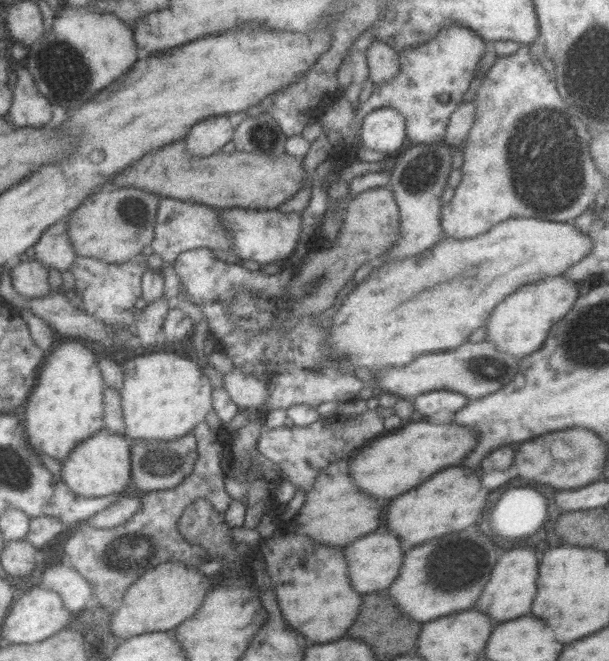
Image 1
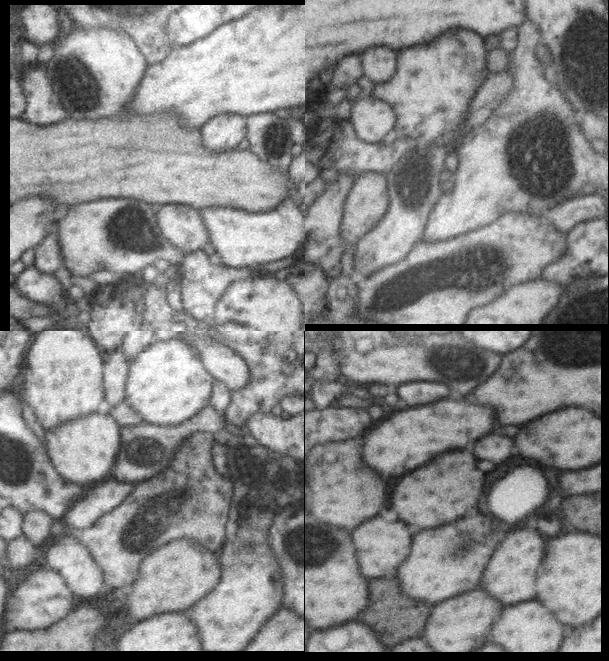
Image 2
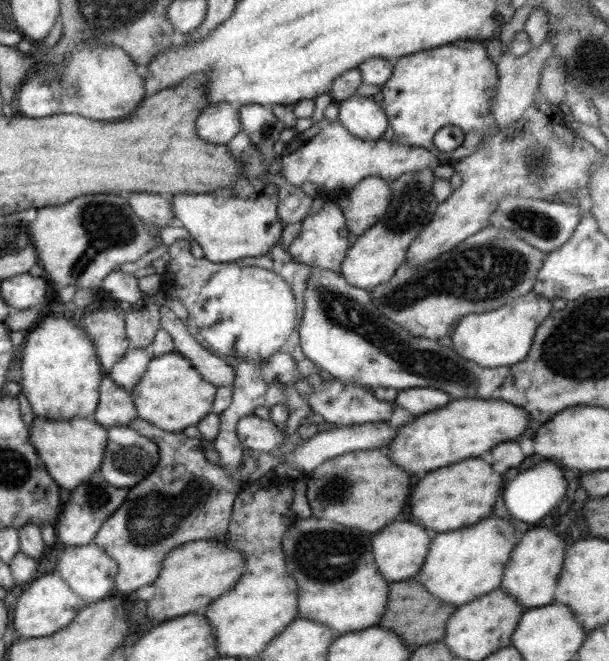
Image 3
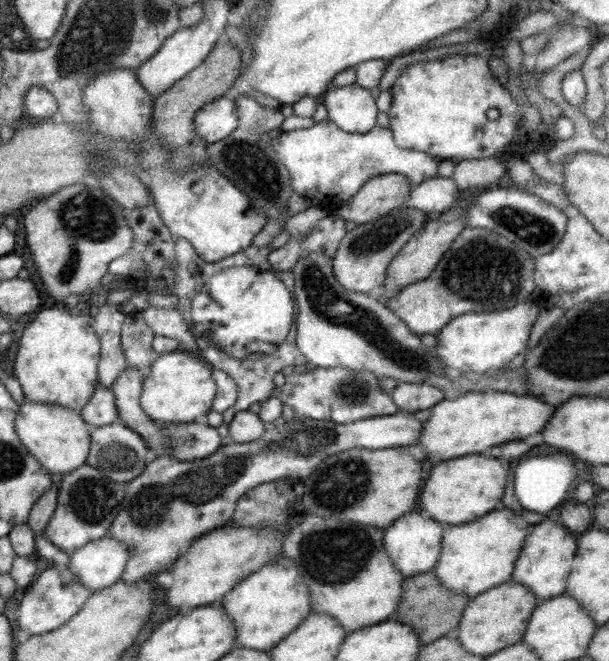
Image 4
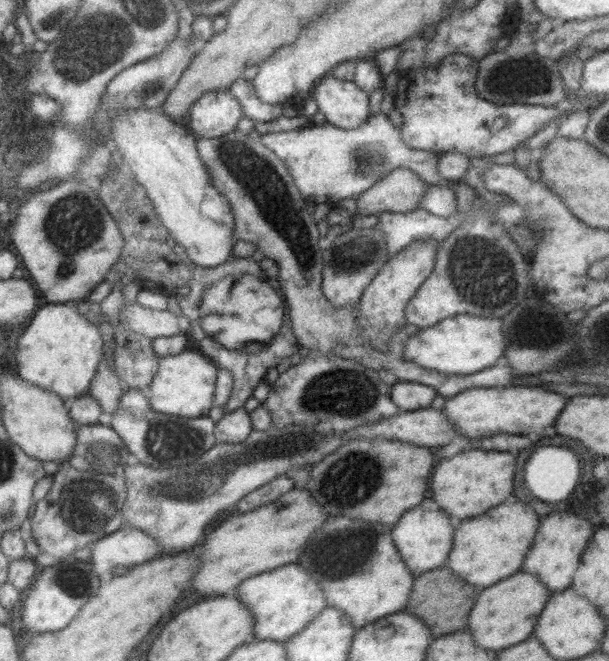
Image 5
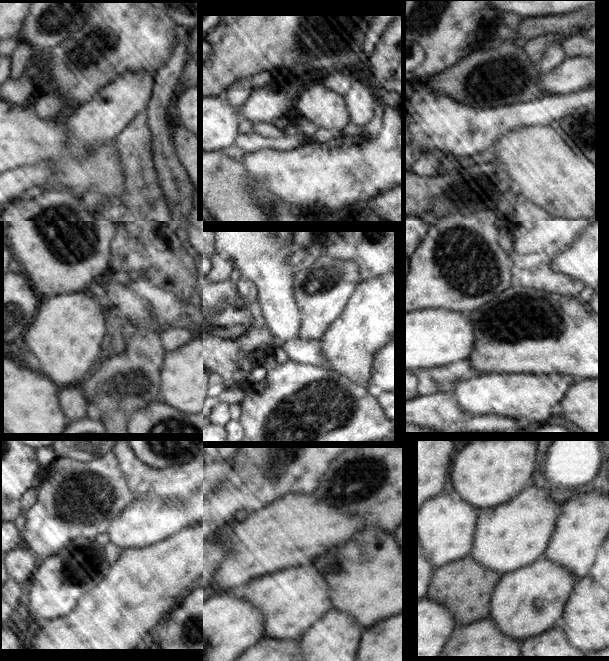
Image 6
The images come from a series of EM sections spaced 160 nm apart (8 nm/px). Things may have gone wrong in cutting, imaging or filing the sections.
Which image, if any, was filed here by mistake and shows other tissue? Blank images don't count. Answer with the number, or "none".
none

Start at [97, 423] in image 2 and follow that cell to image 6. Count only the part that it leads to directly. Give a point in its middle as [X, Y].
[25, 403]

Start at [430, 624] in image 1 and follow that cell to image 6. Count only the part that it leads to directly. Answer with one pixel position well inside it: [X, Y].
[525, 603]

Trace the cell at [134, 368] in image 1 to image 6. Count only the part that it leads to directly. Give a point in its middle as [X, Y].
[189, 377]

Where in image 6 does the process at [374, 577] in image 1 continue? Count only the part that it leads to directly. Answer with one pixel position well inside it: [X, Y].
[445, 525]

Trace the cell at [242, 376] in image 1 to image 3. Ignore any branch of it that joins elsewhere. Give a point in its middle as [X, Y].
[210, 366]

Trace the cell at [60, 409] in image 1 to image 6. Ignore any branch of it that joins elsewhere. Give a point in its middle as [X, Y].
[67, 337]

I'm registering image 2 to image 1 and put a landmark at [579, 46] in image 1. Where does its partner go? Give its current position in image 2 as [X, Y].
[577, 39]

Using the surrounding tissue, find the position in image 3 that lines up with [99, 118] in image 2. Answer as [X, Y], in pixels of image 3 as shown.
[89, 114]

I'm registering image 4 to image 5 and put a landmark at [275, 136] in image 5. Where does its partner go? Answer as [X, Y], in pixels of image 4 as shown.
[275, 136]

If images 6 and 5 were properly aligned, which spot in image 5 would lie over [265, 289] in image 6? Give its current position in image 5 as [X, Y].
[278, 278]

